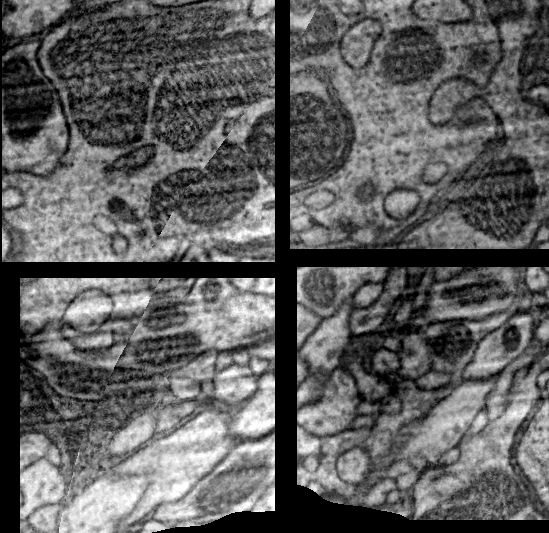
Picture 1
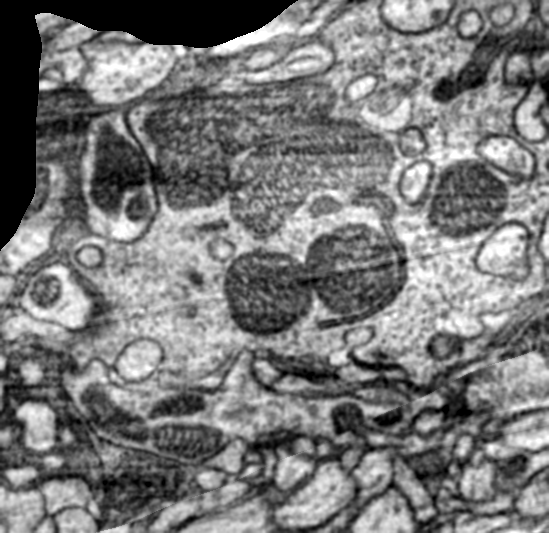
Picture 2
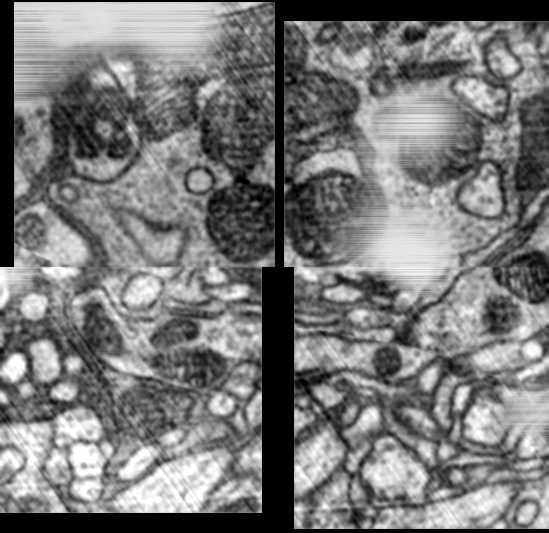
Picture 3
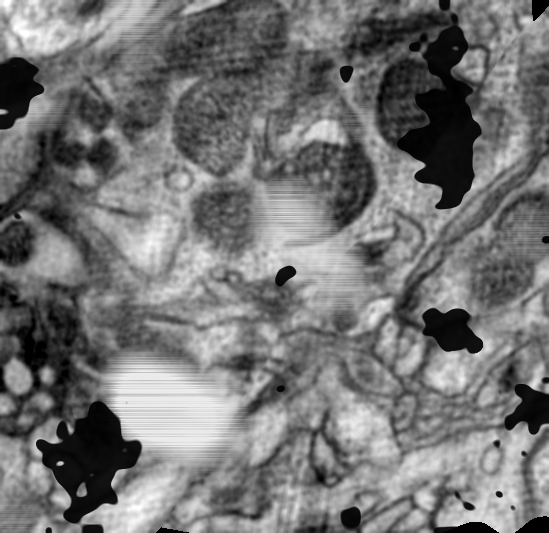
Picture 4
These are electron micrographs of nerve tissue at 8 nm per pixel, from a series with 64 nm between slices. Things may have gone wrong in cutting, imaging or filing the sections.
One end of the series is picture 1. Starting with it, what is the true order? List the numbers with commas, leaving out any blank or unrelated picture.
1, 2, 3, 4

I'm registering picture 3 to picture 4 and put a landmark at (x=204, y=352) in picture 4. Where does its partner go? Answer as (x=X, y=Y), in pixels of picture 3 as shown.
(x=233, y=349)

